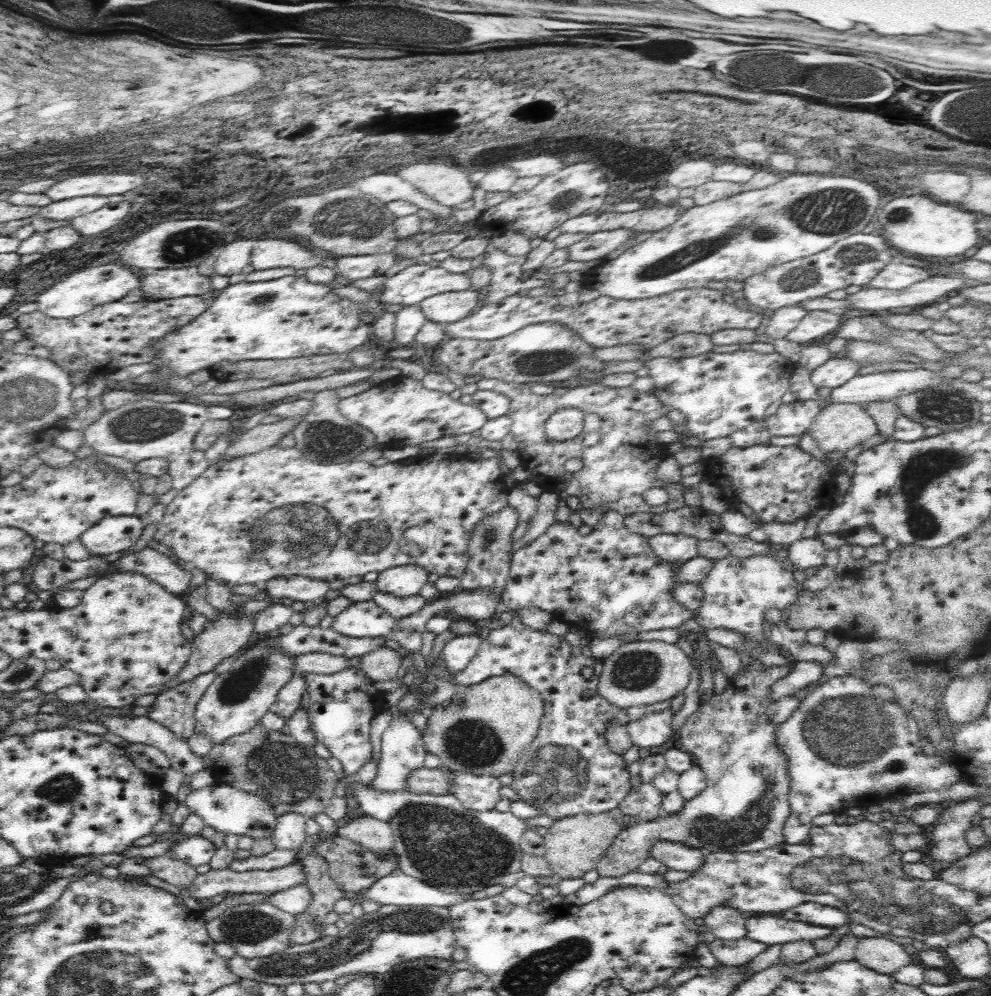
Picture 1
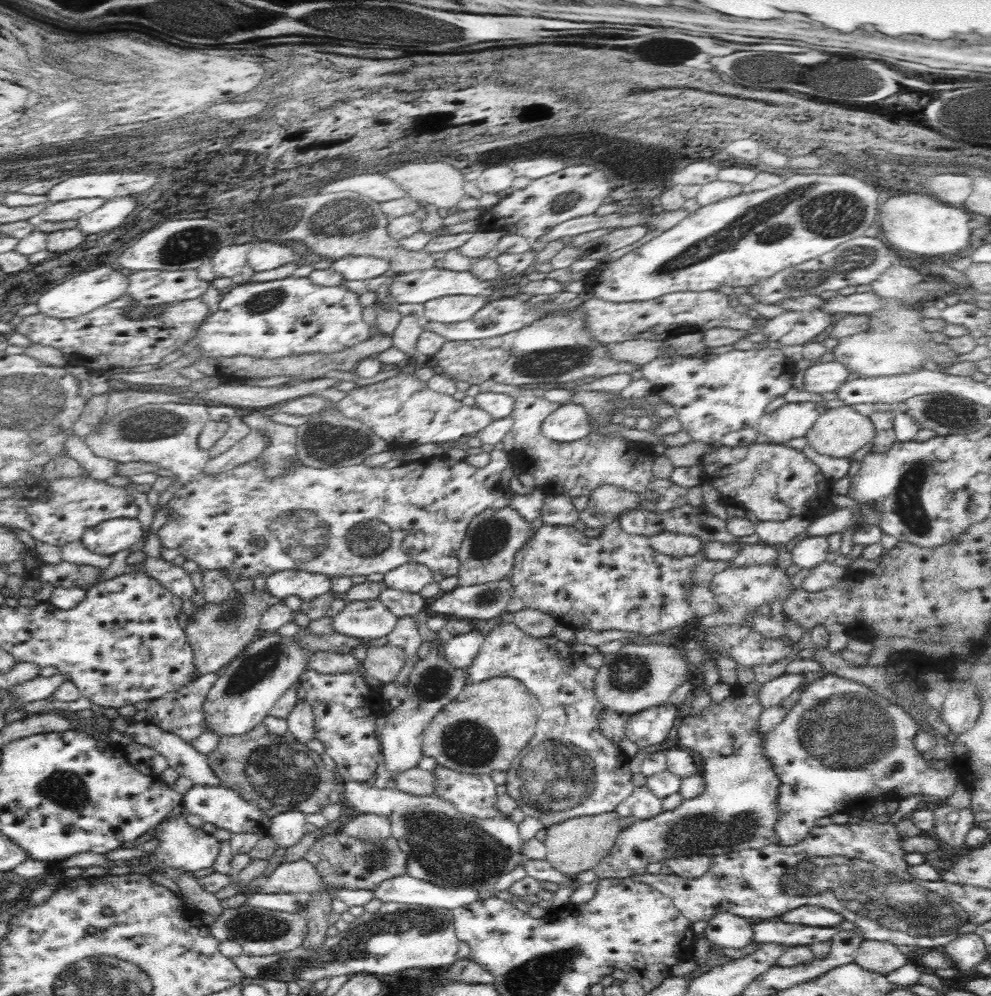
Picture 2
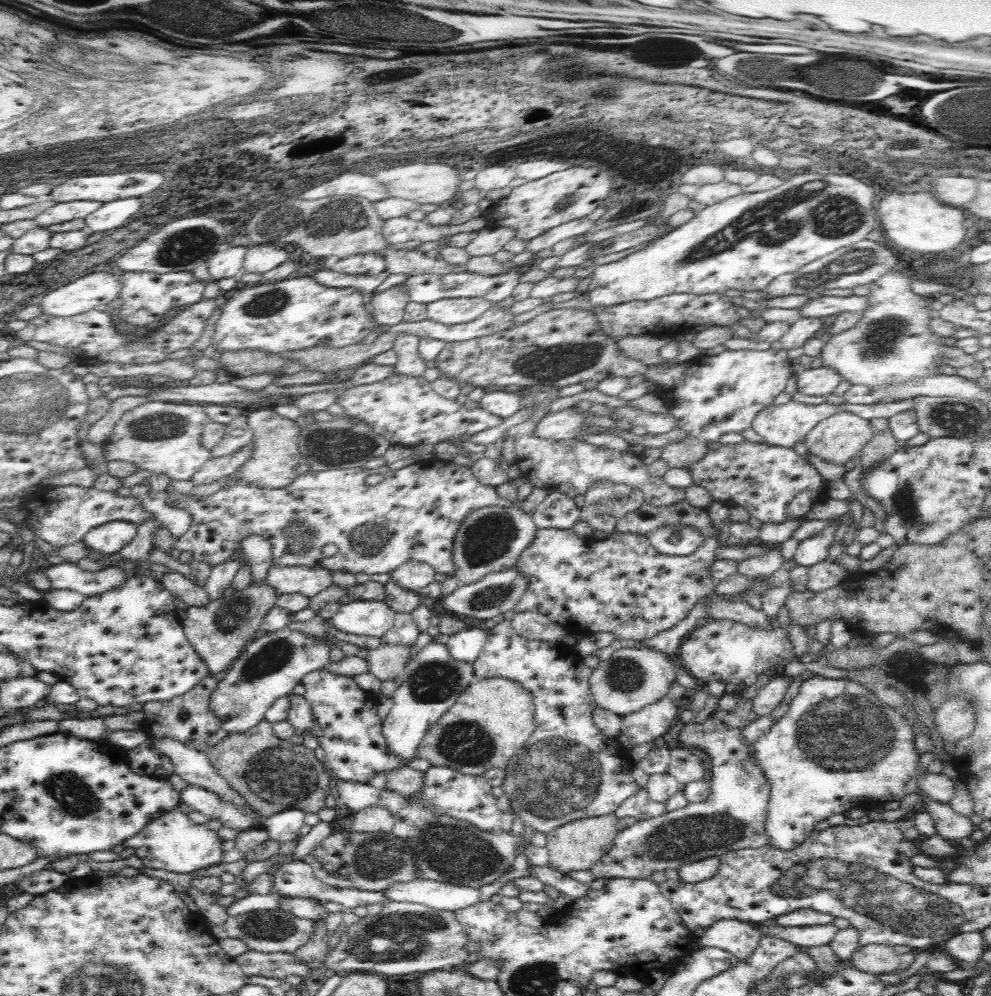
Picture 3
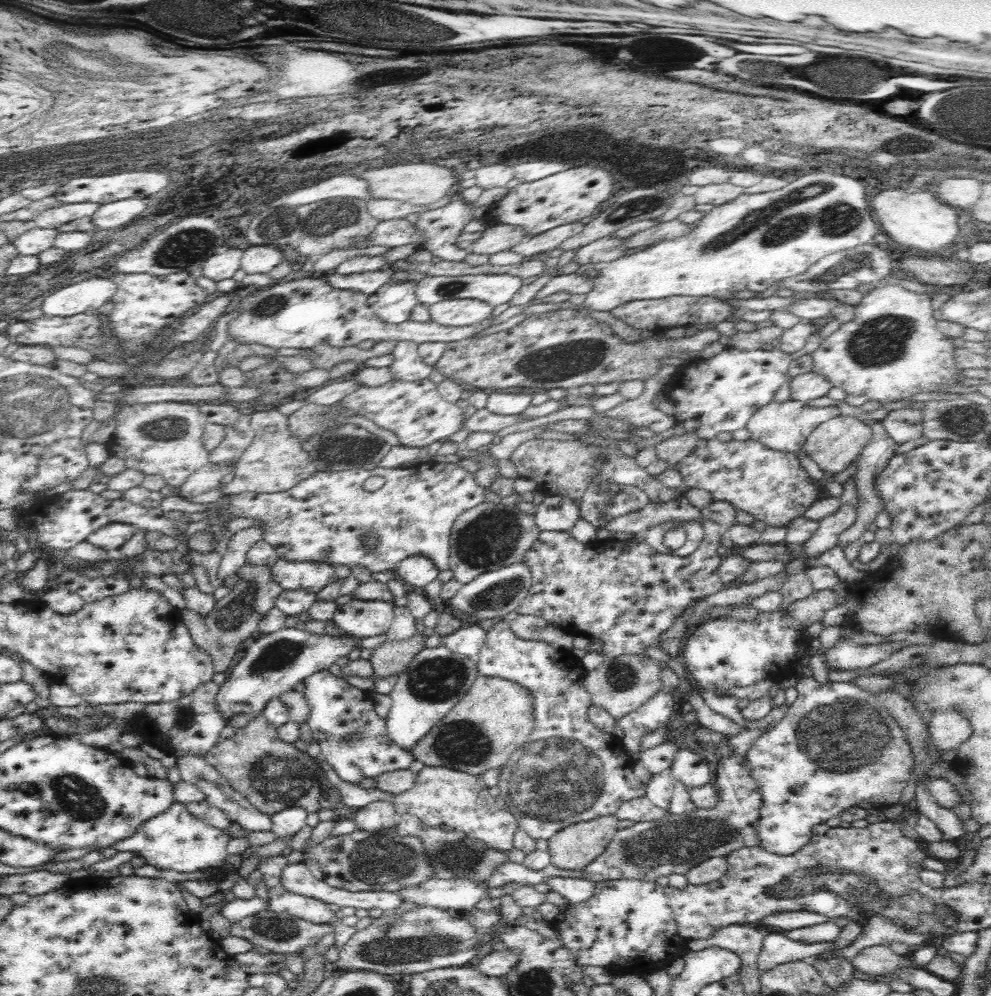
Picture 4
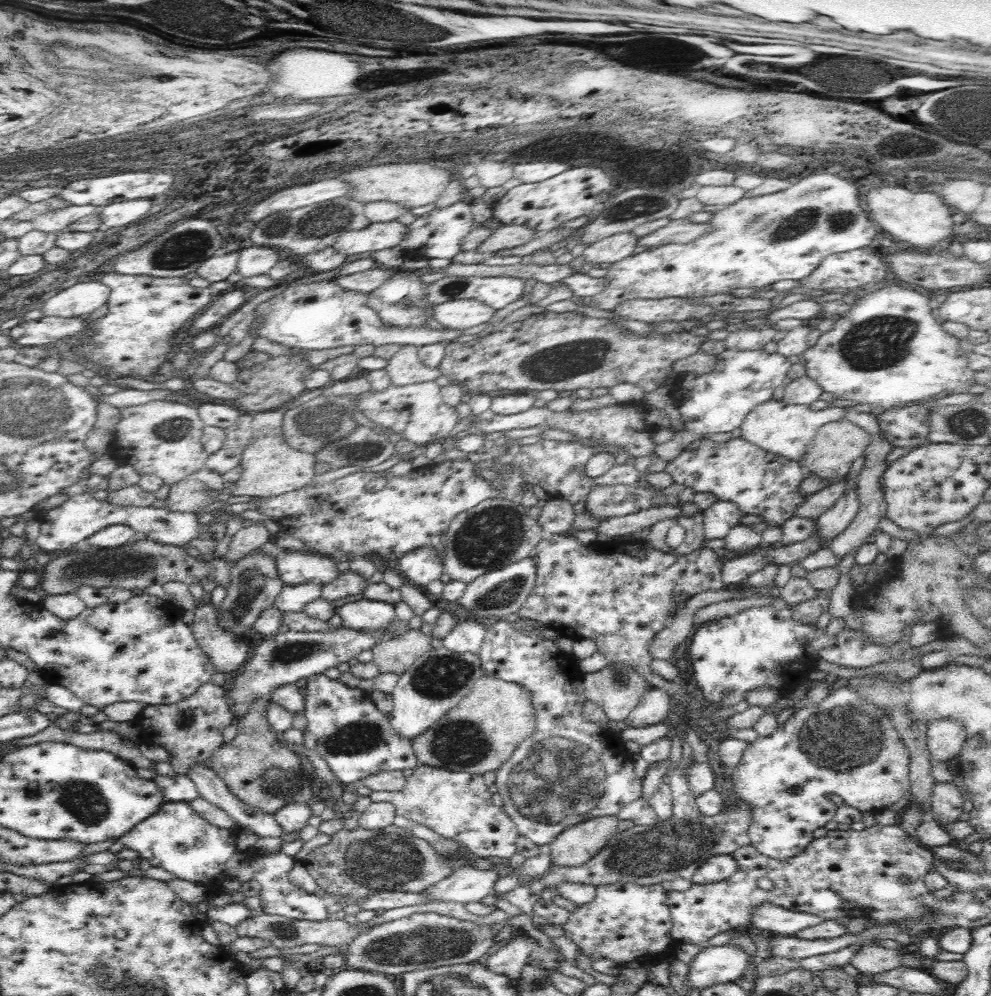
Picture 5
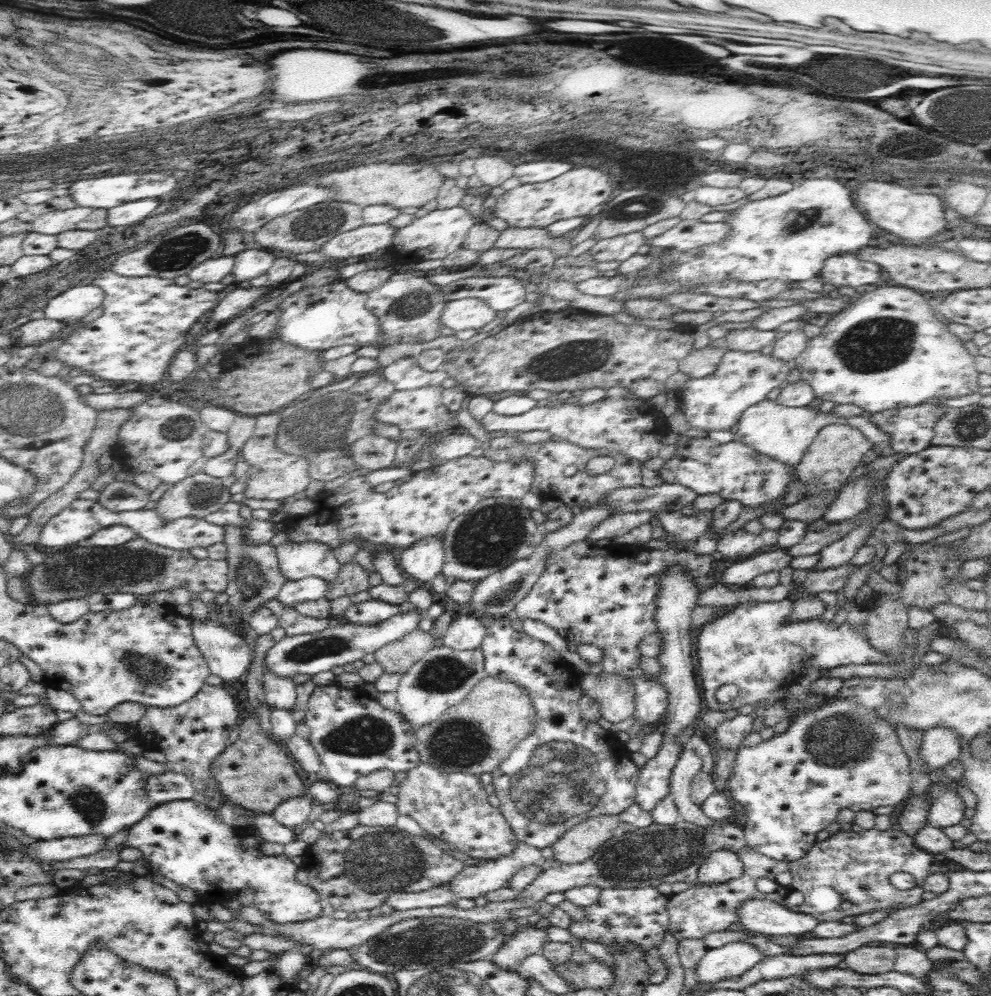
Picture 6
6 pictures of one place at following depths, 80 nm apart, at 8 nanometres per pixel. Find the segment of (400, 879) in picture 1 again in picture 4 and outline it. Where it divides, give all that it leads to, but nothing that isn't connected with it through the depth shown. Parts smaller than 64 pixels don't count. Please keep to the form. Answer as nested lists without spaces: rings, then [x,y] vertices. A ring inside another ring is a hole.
[[[432,877],[426,882],[420,883],[415,887],[406,887],[399,890],[397,893],[403,898],[404,901],[414,902],[424,907],[434,908],[462,908],[463,910],[470,911],[477,902],[485,898],[489,886],[487,880],[474,880],[473,878],[440,878]]]

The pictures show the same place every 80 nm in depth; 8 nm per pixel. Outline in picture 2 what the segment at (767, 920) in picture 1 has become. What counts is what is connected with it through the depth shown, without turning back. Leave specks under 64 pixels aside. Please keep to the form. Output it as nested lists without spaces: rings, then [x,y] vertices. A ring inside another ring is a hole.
[[[779,918],[753,922],[753,939],[757,944],[775,942],[791,946],[807,946],[831,940],[840,929],[834,926],[818,927],[784,923]]]

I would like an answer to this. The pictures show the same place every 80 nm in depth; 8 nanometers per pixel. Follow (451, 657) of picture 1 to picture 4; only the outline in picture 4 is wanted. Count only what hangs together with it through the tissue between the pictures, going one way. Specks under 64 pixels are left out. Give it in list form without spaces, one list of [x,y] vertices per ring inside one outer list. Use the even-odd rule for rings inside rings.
[[[474,620],[471,625],[462,625],[456,632],[443,637],[444,645],[453,653],[473,658],[478,656],[484,644],[486,631]]]

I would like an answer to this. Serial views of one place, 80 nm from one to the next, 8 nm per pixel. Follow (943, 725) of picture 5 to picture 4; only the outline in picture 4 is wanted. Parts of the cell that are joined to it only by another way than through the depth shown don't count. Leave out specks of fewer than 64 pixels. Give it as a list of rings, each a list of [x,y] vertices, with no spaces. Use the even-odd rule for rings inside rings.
[[[950,710],[944,714],[936,711],[928,724],[929,739],[941,756],[943,753],[958,750],[969,740],[972,730],[967,718],[960,712]]]

